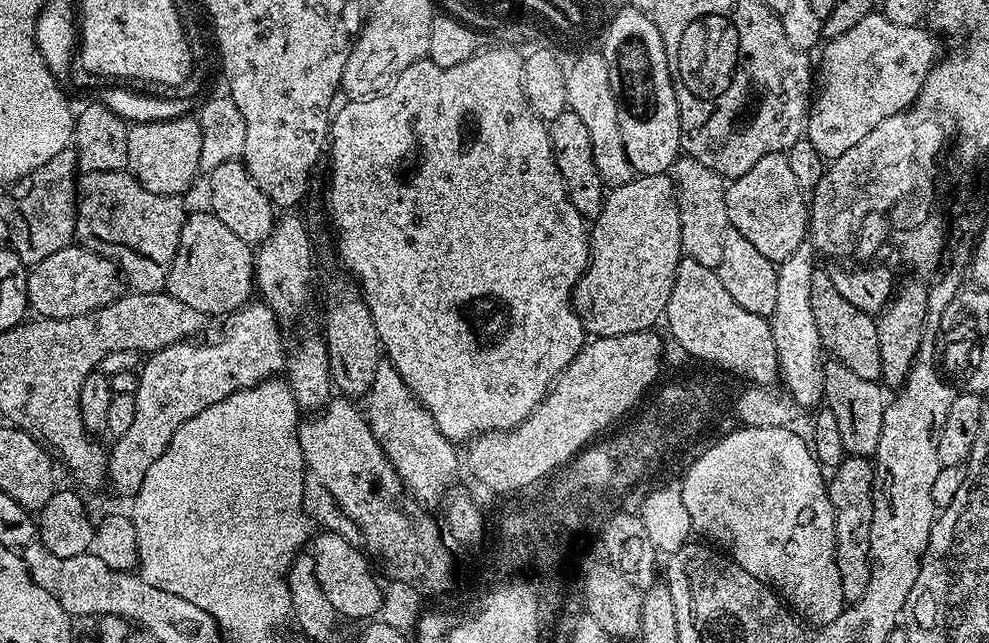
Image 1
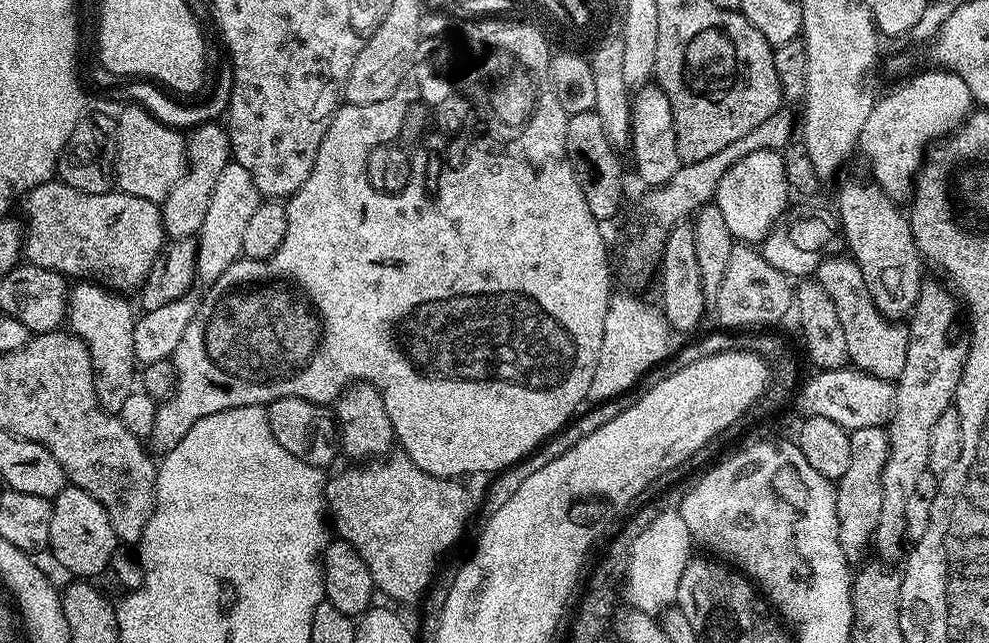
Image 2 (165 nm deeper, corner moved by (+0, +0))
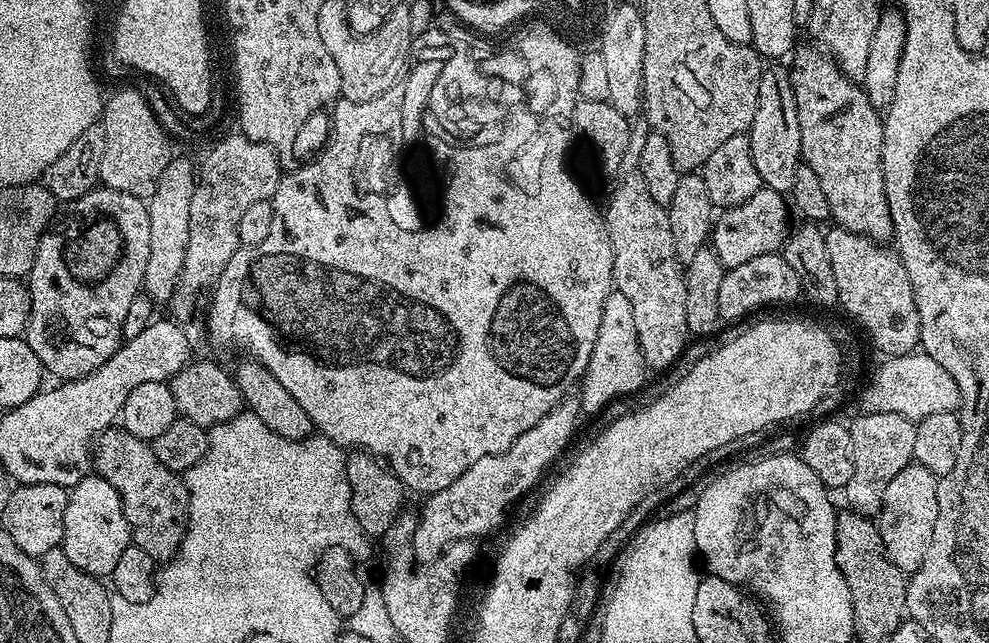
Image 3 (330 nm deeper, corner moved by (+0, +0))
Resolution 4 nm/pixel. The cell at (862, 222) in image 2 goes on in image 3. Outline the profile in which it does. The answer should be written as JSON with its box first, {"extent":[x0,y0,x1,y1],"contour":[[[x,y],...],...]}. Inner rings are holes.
{"extent":[788,46,892,242],"contour":[[[819,46],[797,47],[791,53],[788,77],[798,104],[798,130],[802,130],[801,161],[814,170],[818,183],[830,202],[830,217],[839,227],[862,234],[877,242],[892,240],[890,202],[886,202],[886,186],[882,174],[882,138],[884,122],[881,113],[868,101],[863,87],[851,80],[835,60]]]}

